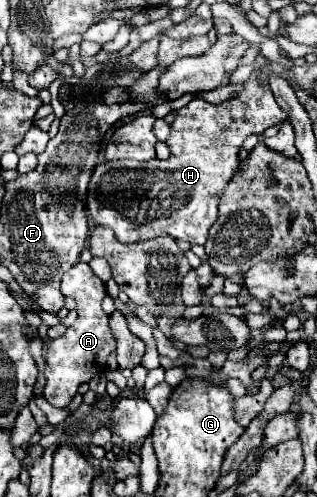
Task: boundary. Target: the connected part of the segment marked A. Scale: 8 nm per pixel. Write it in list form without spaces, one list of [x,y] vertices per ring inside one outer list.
[[[78,263],[64,273],[60,293],[76,301],[78,319],[66,329],[62,337],[52,339],[44,353],[46,387],[42,395],[54,407],[66,407],[82,383],[90,383],[96,373],[102,373],[106,369],[106,359],[116,349],[116,339],[108,325],[108,315],[100,307],[102,299],[106,297],[106,287],[94,275],[88,263]]]

